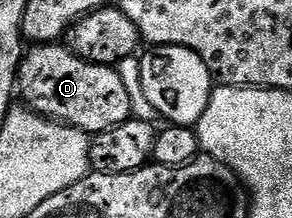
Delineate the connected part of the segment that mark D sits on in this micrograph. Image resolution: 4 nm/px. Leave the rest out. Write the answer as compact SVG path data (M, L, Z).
M61 44L34 45L18 66L19 96L34 113L96 136L134 117L133 102L125 82L111 66L96 66L75 56Z

